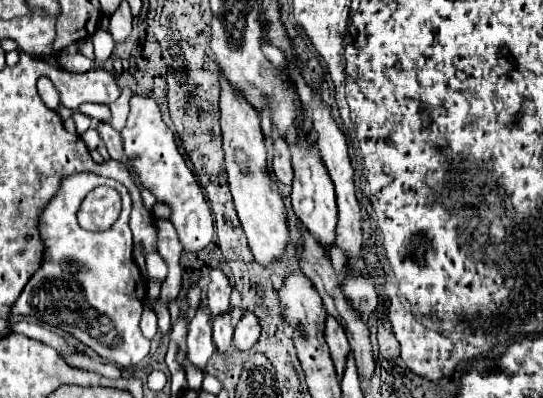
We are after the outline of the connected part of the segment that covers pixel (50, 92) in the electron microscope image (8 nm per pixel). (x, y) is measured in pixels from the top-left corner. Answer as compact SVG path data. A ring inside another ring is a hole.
M39 77L37 79L37 89L39 89L39 95L41 95L43 103L49 109L57 109L59 107L59 91L55 89L55 85L51 83L49 77Z

